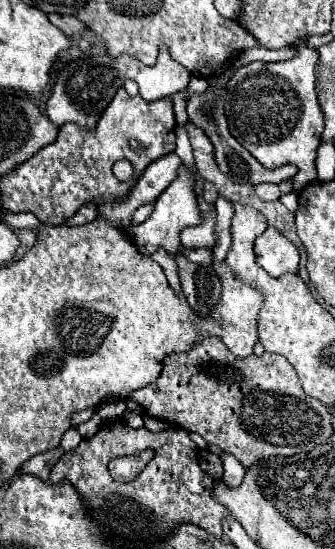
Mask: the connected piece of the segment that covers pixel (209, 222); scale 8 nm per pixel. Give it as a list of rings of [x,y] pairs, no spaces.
[[[198,198],[202,224],[184,228],[180,238],[186,248],[214,248],[216,246],[216,210],[204,198]]]

